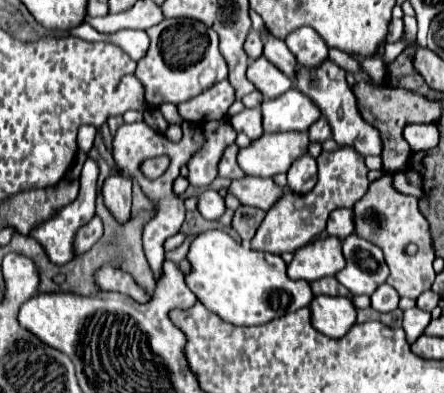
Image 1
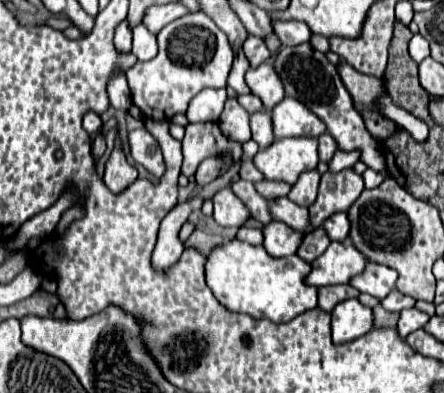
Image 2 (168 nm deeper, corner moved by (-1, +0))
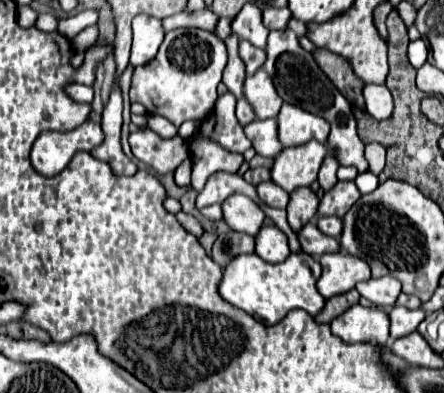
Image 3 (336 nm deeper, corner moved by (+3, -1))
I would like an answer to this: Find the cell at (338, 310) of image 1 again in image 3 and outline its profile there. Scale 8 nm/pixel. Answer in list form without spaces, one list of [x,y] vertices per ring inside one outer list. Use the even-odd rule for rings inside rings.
[[[348,307],[332,323],[332,333],[344,343],[378,343],[386,347],[388,343],[388,315],[378,307]]]

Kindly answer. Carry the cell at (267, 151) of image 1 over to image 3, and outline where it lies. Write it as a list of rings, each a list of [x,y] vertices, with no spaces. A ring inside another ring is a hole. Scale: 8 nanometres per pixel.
[[[308,141],[298,147],[284,147],[284,151],[274,157],[270,177],[288,193],[296,187],[310,187],[318,177],[318,169],[326,153],[326,145],[318,141]]]

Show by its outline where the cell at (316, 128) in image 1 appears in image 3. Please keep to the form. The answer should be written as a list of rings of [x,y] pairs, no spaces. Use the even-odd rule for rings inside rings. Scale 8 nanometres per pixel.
[[[326,155],[326,159],[322,161],[322,167],[320,167],[320,173],[318,173],[318,181],[320,181],[320,187],[322,189],[330,189],[336,185],[336,169],[338,169],[338,161],[334,159],[334,155]]]

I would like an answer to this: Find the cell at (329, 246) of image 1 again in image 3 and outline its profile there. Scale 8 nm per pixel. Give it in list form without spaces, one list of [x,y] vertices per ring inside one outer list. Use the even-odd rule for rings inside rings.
[[[346,251],[322,255],[320,265],[322,265],[322,275],[316,287],[326,299],[350,291],[358,281],[370,279],[368,263]]]

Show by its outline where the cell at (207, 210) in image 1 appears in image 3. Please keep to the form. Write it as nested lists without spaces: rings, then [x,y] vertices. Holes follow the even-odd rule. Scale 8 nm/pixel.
[[[232,195],[222,203],[222,213],[224,213],[224,221],[230,229],[240,231],[240,233],[248,233],[248,235],[256,235],[262,221],[264,221],[264,213],[262,209],[246,195]]]

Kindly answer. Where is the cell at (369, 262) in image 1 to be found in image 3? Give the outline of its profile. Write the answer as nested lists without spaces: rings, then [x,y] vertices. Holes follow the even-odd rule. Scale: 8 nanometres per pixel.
[[[380,277],[380,279],[368,279],[356,285],[358,293],[362,297],[366,297],[370,303],[378,305],[378,307],[386,307],[386,305],[394,305],[398,293],[400,293],[400,283],[394,277]]]

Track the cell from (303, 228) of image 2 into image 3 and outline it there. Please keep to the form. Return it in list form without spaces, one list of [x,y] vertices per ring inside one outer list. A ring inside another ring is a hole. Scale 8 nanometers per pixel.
[[[306,223],[298,233],[296,233],[304,253],[312,255],[312,257],[320,257],[322,253],[330,253],[330,251],[338,251],[340,245],[334,237],[326,237],[322,235],[322,231],[318,231],[316,223]]]

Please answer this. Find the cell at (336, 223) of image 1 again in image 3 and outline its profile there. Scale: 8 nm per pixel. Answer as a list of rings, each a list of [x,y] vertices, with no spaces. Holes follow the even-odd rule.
[[[320,217],[320,219],[316,219],[316,225],[324,235],[334,237],[334,239],[338,239],[342,233],[342,219],[338,219],[338,217]]]

